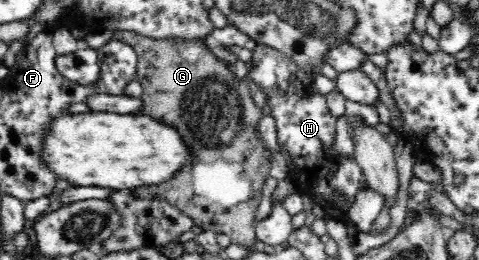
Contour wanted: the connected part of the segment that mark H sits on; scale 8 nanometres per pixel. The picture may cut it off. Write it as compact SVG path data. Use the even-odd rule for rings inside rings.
M229 25L223 29L214 28L211 34L224 47L238 45L250 51L252 61L249 63L252 67L248 68L246 77L264 92L265 103L270 107L269 115L274 119L279 151L290 157L289 178L299 188L301 196L310 197L318 207L328 214L333 214L333 217L343 223L344 227L348 227L347 235L352 241L354 236L363 231L354 225L348 211L356 203L357 198L363 192L369 191L371 187L366 182L366 176L356 160L334 148L337 116L330 114L326 96L316 91L313 73L302 70L290 57L252 39L236 26ZM339 198L344 198L343 208L338 206L341 202Z

